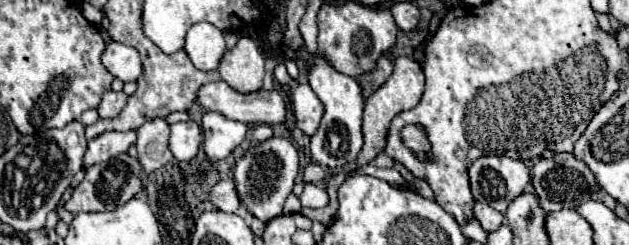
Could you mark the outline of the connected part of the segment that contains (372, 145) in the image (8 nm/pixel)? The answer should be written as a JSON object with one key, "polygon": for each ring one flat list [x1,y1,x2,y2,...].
{"polygon":[[399,57,395,59,395,71,391,73,391,77,365,101,365,109,363,109,363,137,365,137,365,145,357,157,357,167,367,165,369,161,373,161,387,145,387,131,389,131,389,123,391,119,405,111,405,109,413,109,421,95,423,95,423,87,425,87,425,77,423,77,423,69,417,61,409,59,409,57]]}

